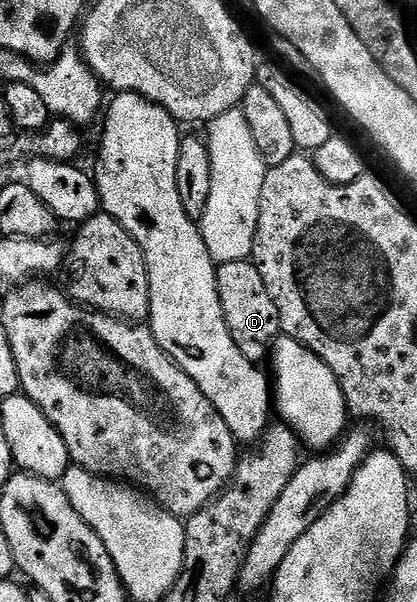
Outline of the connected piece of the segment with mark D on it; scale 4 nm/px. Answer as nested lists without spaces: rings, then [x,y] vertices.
[[[251,260],[220,263],[217,267],[217,287],[219,304],[223,304],[223,320],[227,320],[231,340],[235,340],[239,352],[243,352],[247,360],[264,363],[264,358],[266,361],[270,357],[273,344],[282,337],[282,333],[279,308],[275,308],[275,300],[271,300],[271,292],[267,292],[267,284],[263,284],[259,268]]]

